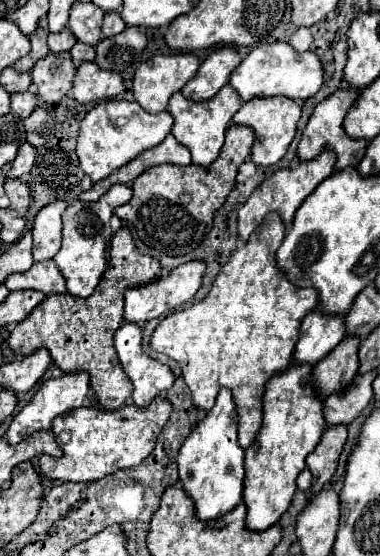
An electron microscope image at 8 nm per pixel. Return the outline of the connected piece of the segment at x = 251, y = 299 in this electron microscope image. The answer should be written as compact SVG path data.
M270 213L256 233L250 235L250 241L230 253L208 295L162 319L150 341L154 351L166 353L180 363L198 409L212 409L222 387L232 391L240 415L238 439L242 449L254 441L262 427L262 393L266 381L290 365L300 323L318 305L316 289L292 285L276 265L276 251L284 235L282 217Z

